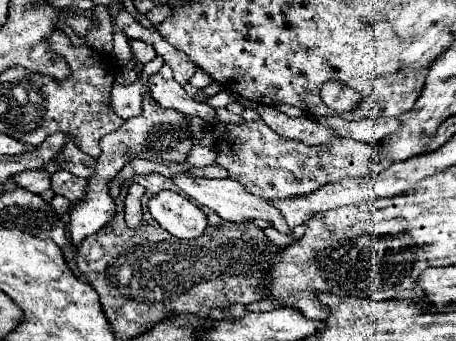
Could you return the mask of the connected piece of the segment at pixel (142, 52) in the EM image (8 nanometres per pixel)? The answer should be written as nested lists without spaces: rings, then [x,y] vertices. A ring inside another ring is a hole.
[[[130,40],[130,48],[132,48],[132,54],[138,62],[150,62],[156,57],[155,49],[152,48],[152,44],[146,44],[142,40]]]

